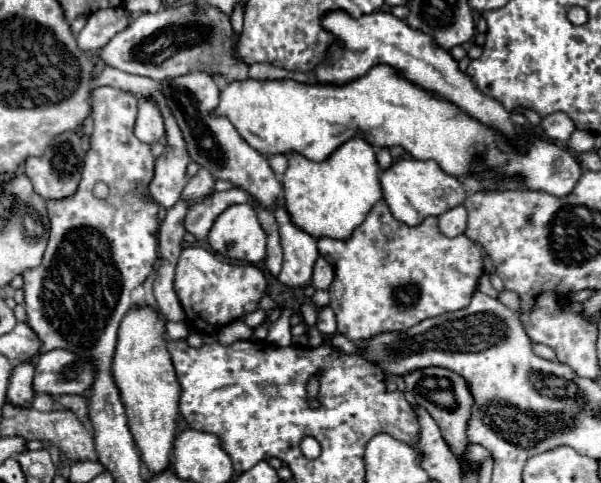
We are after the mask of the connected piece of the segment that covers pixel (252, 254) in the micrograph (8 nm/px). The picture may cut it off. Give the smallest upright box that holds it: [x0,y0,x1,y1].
[208,204,266,262]

